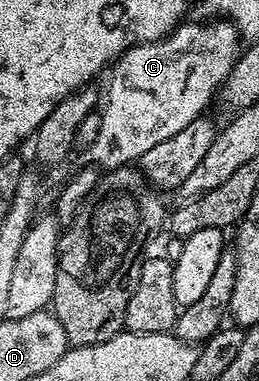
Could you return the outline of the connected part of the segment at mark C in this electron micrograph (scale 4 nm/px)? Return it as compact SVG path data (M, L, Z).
M228 20L193 21L197 22L186 21L157 42L138 42L117 59L111 70L113 75L109 78L109 91L106 94L104 91L103 105L99 110L99 136L83 154L86 163L105 172L136 163L143 152L151 152L155 144L163 144L163 140L175 136L175 132L183 132L191 120L202 117L208 111L205 109L209 101L218 97L221 85L242 53L243 42L236 26Z

